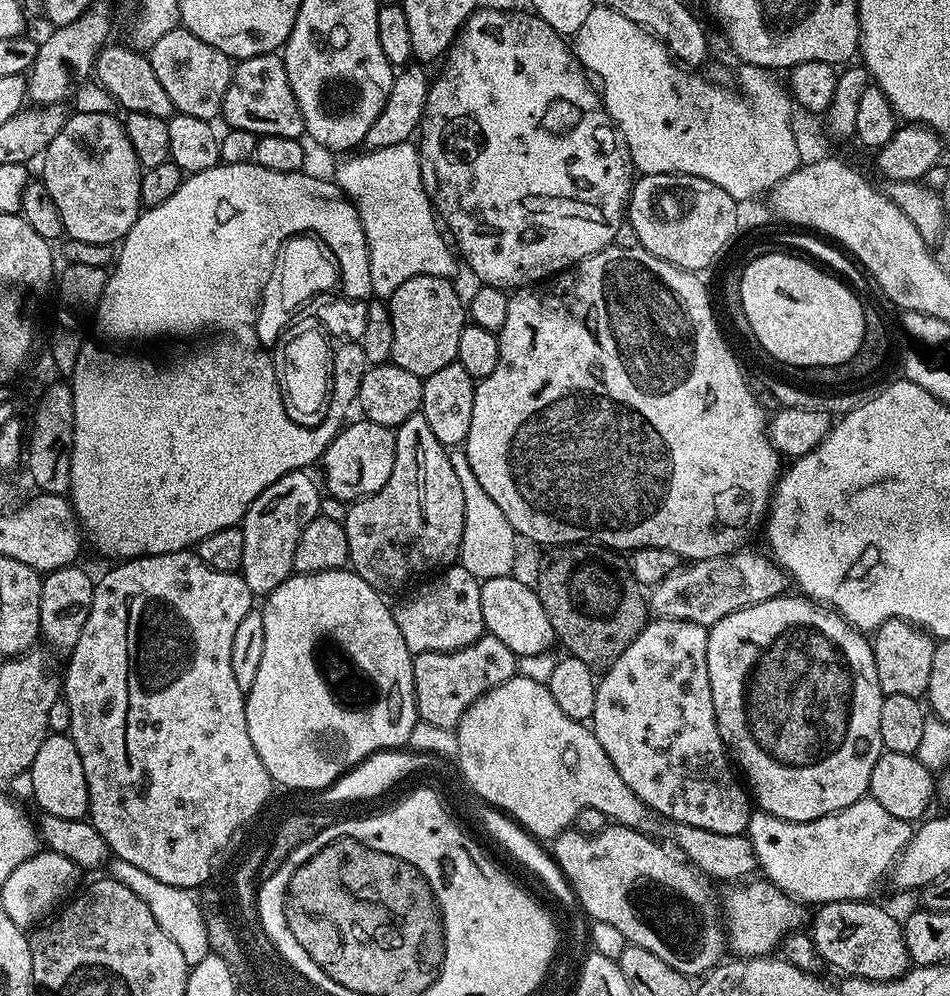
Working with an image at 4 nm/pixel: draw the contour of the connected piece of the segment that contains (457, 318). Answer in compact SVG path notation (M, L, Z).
M419 276L410 278L410 282L402 282L394 294L387 297L390 322L394 322L394 346L391 363L402 366L402 370L410 370L410 374L421 378L442 370L442 366L457 363L458 337L466 323L466 304L456 293L453 281L446 276Z

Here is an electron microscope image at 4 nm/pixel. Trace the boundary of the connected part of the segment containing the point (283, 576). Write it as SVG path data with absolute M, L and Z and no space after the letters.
M301 470L278 478L278 482L274 482L274 486L266 486L266 490L262 490L262 494L258 494L258 498L254 498L254 502L246 510L242 521L244 533L242 534L242 566L239 573L244 577L246 586L252 591L253 597L267 598L275 588L282 586L282 582L286 582L288 577L293 575L294 550L298 550L298 538L302 538L302 530L306 530L306 526L310 526L310 522L321 515L322 488L317 481L316 485L307 476L308 474L307 471Z

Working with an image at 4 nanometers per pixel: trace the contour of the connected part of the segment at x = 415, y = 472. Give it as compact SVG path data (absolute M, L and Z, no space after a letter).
M419 414L406 418L406 422L402 422L395 433L394 470L386 486L382 486L382 490L373 496L364 496L349 503L348 513L342 516L351 571L359 574L381 594L389 594L423 572L435 573L445 566L455 565L460 555L463 532L463 490L450 464L449 449L440 444L438 438L434 438L426 418Z

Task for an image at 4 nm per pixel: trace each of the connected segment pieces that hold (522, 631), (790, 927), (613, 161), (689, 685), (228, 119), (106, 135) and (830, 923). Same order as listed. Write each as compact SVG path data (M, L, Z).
M513 576L496 577L481 581L480 600L485 631L505 643L518 658L540 655L555 645L553 626L535 587L516 580Z
M759 879L729 887L732 889L722 896L722 915L726 925L727 943L731 951L732 948L736 951L733 953L744 958L775 953L781 947L784 937L789 932L797 931L804 920L805 909L797 901L787 896L775 884L768 883L767 879Z
M480 6L465 20L464 27L456 35L456 41L448 47L440 66L436 80L434 76L428 85L424 118L418 129L422 182L437 217L450 236L452 231L451 239L454 244L456 239L455 247L458 252L460 247L461 252L459 255L462 260L464 255L469 270L480 279L479 283L505 290L526 288L529 284L541 283L549 276L563 272L580 260L598 254L604 248L613 247L615 240L612 239L619 234L620 223L622 225L625 223L628 198L632 195L634 183L632 159L622 134L616 129L616 123L604 109L601 93L594 87L589 73L576 59L575 51L570 47L569 41L555 32L541 16L531 11L503 12L500 8Z
M649 619L638 638L622 650L618 662L599 677L590 727L602 750L606 750L606 758L614 762L618 778L622 778L622 782L626 782L626 786L630 786L630 790L634 790L637 798L657 817L702 830L714 830L714 834L744 834L754 808L720 737L706 666L707 645L708 628L703 624Z
M267 52L239 61L233 67L230 86L226 86L226 98L222 102L222 120L228 128L250 130L258 138L281 136L300 140L305 135L302 110L298 110L294 90L290 90L283 55Z
M80 113L69 115L57 136L42 153L44 173L42 179L46 190L50 190L50 198L54 198L54 206L58 206L58 214L62 214L64 236L77 240L80 244L113 244L119 245L124 235L134 226L140 217L141 167L134 154L134 146L130 146L130 138L126 134L123 123L110 113Z
M843 900L842 902L830 902L829 904L819 905L819 907L815 909L816 917L812 920L810 935L814 946L818 946L818 954L820 955L821 961L823 961L825 965L833 964L838 971L844 972L840 974L843 974L845 977L858 980L897 980L897 978L904 975L910 967L908 951L906 950L906 944L904 942L904 929L899 919L895 920L886 909L879 908L878 905L872 903L873 902L869 902L868 900Z

